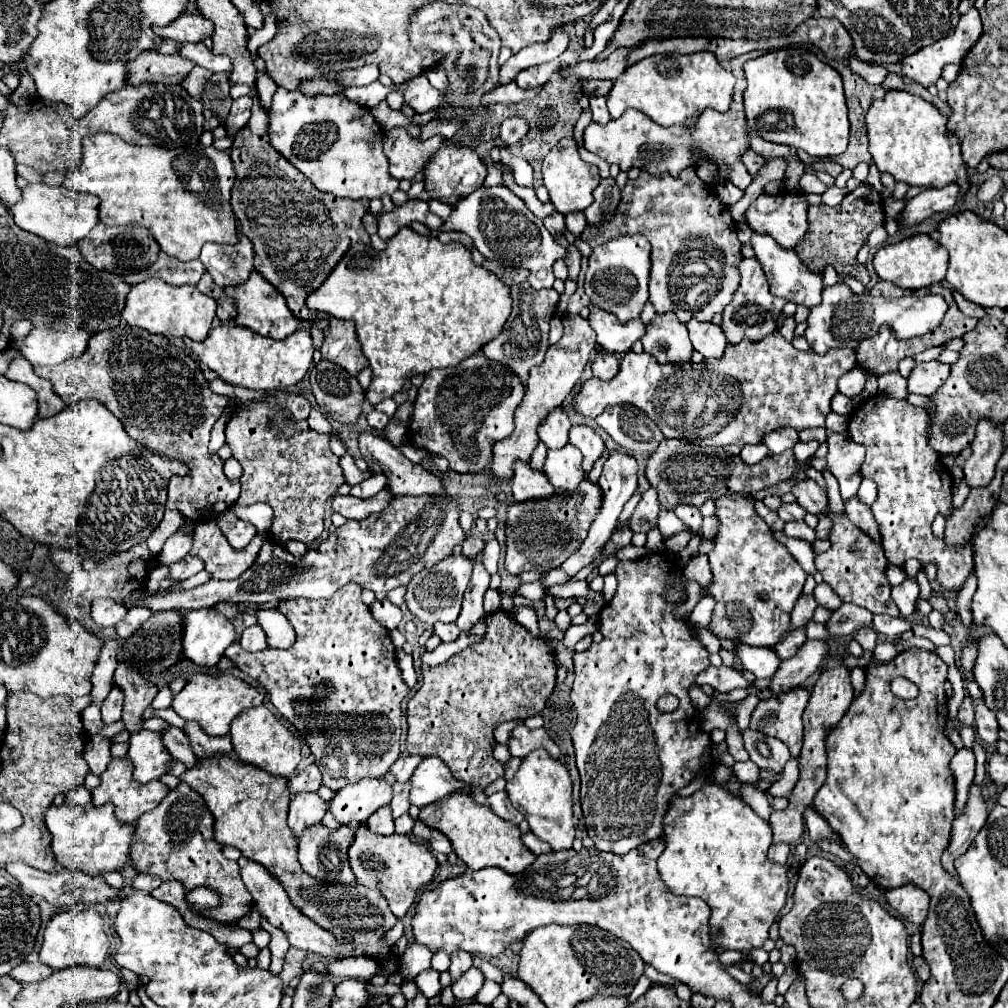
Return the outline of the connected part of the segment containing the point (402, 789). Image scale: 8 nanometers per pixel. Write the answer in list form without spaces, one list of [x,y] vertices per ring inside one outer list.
[[[405,781],[405,783],[395,783],[393,785],[393,801],[391,801],[391,809],[393,809],[393,817],[401,817],[403,813],[409,811],[411,803],[409,803],[409,789],[411,789],[411,783]]]

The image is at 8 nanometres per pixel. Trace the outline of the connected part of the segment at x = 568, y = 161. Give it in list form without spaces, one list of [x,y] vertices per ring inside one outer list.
[[[561,139],[543,159],[543,181],[545,181],[545,187],[549,191],[555,211],[561,215],[567,215],[575,211],[585,211],[593,203],[593,191],[599,185],[601,177],[599,177],[597,165],[585,163],[579,157],[575,139]]]

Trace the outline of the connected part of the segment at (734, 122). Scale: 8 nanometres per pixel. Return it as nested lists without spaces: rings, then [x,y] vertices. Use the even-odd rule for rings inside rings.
[[[627,109],[623,117],[611,119],[607,125],[589,123],[585,127],[585,149],[599,155],[607,163],[619,165],[621,171],[629,171],[631,167],[637,167],[641,171],[647,171],[651,175],[663,175],[669,173],[671,177],[677,177],[683,169],[689,169],[693,165],[693,151],[697,149],[701,155],[705,155],[715,167],[729,165],[731,173],[729,179],[733,185],[745,189],[751,183],[751,175],[747,173],[745,165],[741,163],[741,155],[749,149],[749,133],[745,127],[745,113],[743,111],[725,111],[719,113],[715,109],[705,109],[701,117],[697,119],[697,125],[671,125],[661,127],[655,121],[647,119],[637,109]]]

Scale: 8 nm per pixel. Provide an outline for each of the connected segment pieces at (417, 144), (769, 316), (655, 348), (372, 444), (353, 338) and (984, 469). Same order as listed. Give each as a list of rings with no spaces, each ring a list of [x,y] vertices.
[[[395,127],[383,137],[383,153],[389,159],[389,173],[393,179],[413,179],[423,171],[423,163],[441,147],[443,137],[419,141],[409,137],[405,127]]]
[[[743,259],[739,263],[739,273],[741,273],[739,289],[735,291],[733,301],[721,313],[723,315],[721,329],[723,329],[729,345],[739,345],[743,339],[749,339],[751,343],[757,343],[765,335],[773,333],[775,327],[777,327],[777,317],[779,317],[783,305],[787,303],[785,299],[779,299],[779,297],[771,295],[765,271],[763,271],[761,263],[757,263],[757,259]]]
[[[675,313],[657,315],[653,323],[649,323],[647,333],[641,343],[649,355],[653,355],[661,365],[673,363],[683,365],[693,357],[693,347],[687,335],[687,327],[677,319]]]
[[[366,431],[359,436],[359,449],[367,461],[381,467],[387,477],[387,485],[395,495],[435,495],[445,493],[441,479],[421,465],[411,463],[399,449],[395,449],[384,437]]]
[[[335,317],[329,319],[329,331],[325,333],[321,355],[331,363],[343,365],[353,375],[357,375],[357,371],[369,365],[361,353],[361,345],[355,333],[355,323],[339,321]]]
[[[983,419],[979,425],[979,431],[971,443],[971,457],[963,465],[965,473],[965,483],[975,489],[975,487],[985,487],[995,475],[995,465],[999,457],[1003,455],[1003,431],[1001,427],[991,427]]]

